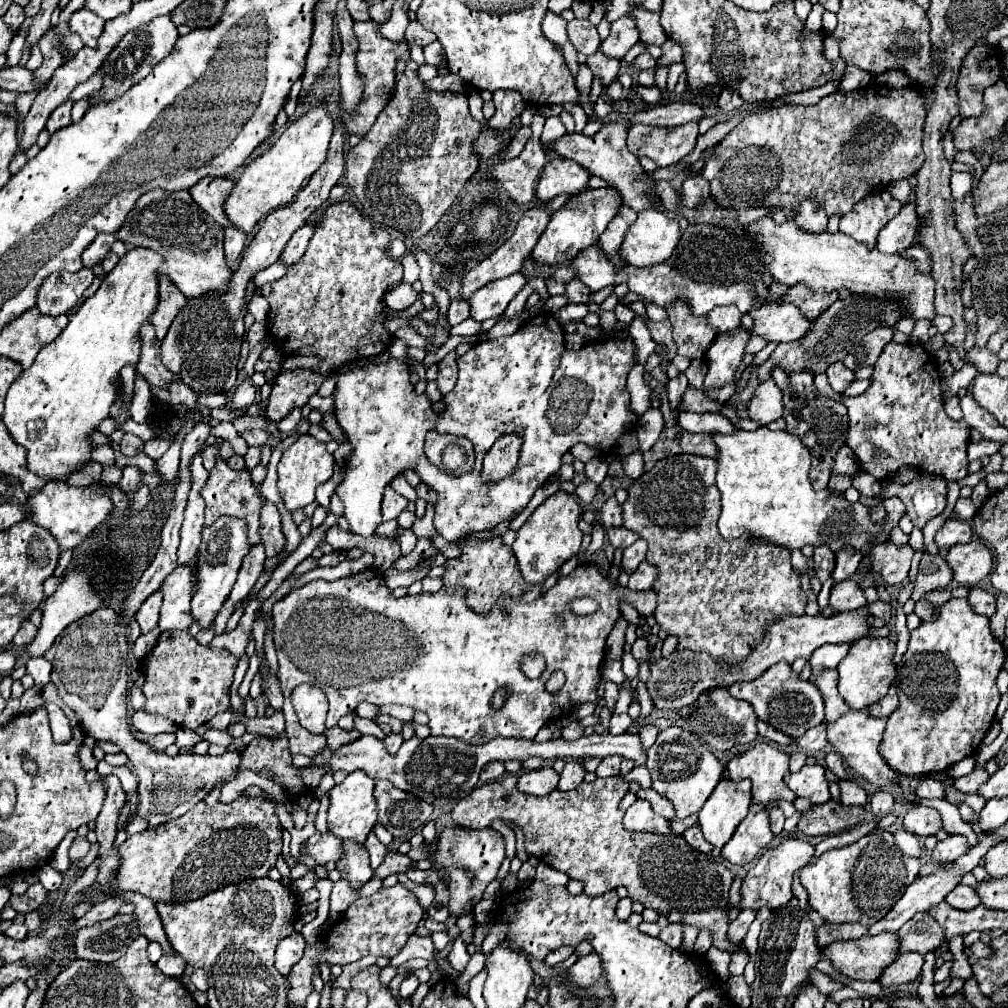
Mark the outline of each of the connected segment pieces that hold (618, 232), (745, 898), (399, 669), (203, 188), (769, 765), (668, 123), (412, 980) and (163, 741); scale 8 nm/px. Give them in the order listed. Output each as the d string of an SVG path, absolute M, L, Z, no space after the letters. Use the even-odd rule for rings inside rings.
M622 205L618 215L610 221L608 229L600 235L600 241L598 241L606 255L614 255L620 251L620 243L624 241L624 235L634 221L636 221L636 213L632 215L632 209L628 205Z
M786 839L776 849L766 851L758 859L758 863L748 871L746 879L742 881L742 887L740 887L740 895L742 895L740 909L752 907L752 911L758 911L764 905L770 907L770 909L786 905L792 899L792 877L794 877L794 871L804 867L810 861L812 855L814 855L814 847L808 841L800 841L800 839Z
M582 563L578 565L570 575L558 579L558 583L546 591L544 595L540 595L540 599L532 601L532 603L514 603L514 601L502 601L500 605L496 605L488 615L480 615L480 613L474 613L466 603L464 603L464 591L462 589L440 589L438 593L430 595L430 593L420 593L420 595L406 595L402 599L396 599L392 595L392 591L386 587L384 579L380 577L380 571L378 569L366 569L358 575L350 575L350 577L344 577L344 579L338 579L338 581L324 581L324 579L316 579L316 581L310 581L308 585L300 587L300 589L294 589L290 591L286 597L282 597L278 603L274 603L274 629L276 629L276 651L278 651L278 663L280 663L280 671L278 671L278 679L280 679L280 687L282 687L282 693L284 693L284 715L286 715L286 737L290 739L290 753L292 755L306 755L310 759L314 759L316 755L320 755L324 749L326 749L326 735L318 735L318 733L310 733L308 729L300 727L298 719L296 719L296 713L294 713L294 707L290 703L290 693L294 691L294 687L298 687L300 683L310 683L314 687L320 687L322 691L326 691L326 697L330 701L330 711L328 711L328 719L326 719L326 729L334 727L338 723L338 719L346 713L352 713L356 709L356 705L360 701L368 701L372 705L388 705L388 703L396 703L396 705L408 705L412 709L418 709L418 711L424 711L428 717L430 717L430 723L428 727L432 729L432 735L444 735L444 737L456 737L464 743L470 743L470 745L480 745L480 743L488 743L490 739L494 737L522 737L522 739L534 739L536 733L552 719L562 719L566 715L570 715L578 705L582 703L596 703L598 705L598 695L596 695L596 685L600 681L600 667L602 667L602 661L604 661L604 647L606 647L606 637L610 635L612 627L616 625L616 621L622 617L622 611L620 611L620 603L626 601L630 603L634 609L640 611L640 615L648 617L654 613L656 609L656 603L658 603L658 595L656 591L648 589L648 591L632 591L628 587L622 587L620 583L612 583L608 579L608 575L600 573L598 567L594 563ZM574 597L592 597L598 601L598 609L592 613L592 615L586 615L586 617L580 617L580 615L574 615L572 609L570 609L570 601ZM536 655L542 655L546 659L546 669L542 671L542 675L538 679L528 679L524 673L522 673L522 659L524 657L536 657ZM552 671L562 671L566 675L566 683L564 683L564 689L560 689L558 693L550 695L544 685L550 677ZM500 687L506 687L508 689L508 697L504 701L504 705L500 709L494 709L492 707L492 697L494 697L494 691L500 689Z
M204 177L192 189L192 199L222 227L230 227L232 221L224 215L224 201L234 189L234 181L228 177Z
M756 743L752 749L736 755L730 763L728 763L728 773L732 781L740 781L740 779L750 779L752 781L752 799L756 803L768 803L768 801L776 801L776 799L786 799L786 801L794 801L796 795L788 789L788 785L784 783L784 775L788 773L788 753L780 751L774 745L768 743Z
M666 103L666 105L656 105L648 107L640 113L634 115L632 123L644 123L644 125L656 125L656 127L676 127L684 125L690 121L702 119L704 111L696 103Z
M412 975L410 977L407 977L403 980L403 982L400 985L400 995L402 996L403 999L411 997L419 985L420 983L416 976Z
M133 730L134 737L140 741L145 741L151 747L157 751L165 751L166 748L175 743L176 735L174 733L161 733L157 735L147 735L143 734L136 730Z

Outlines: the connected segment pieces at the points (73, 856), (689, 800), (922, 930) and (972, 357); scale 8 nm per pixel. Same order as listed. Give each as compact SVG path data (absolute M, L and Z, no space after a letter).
M84 837L74 839L74 841L72 841L72 845L70 845L70 849L68 849L70 861L72 861L72 863L74 863L74 861L80 861L80 859L82 859L82 857L88 853L88 849L90 849L88 839L84 839Z
M668 727L658 733L656 743L648 749L646 767L652 775L652 787L674 803L678 819L700 811L724 771L720 759L708 749L708 745L702 743L694 731L682 727Z
M928 913L914 915L908 923L904 923L904 927L900 927L898 935L900 935L900 953L914 951L924 955L928 951L938 949L940 943L944 941L944 931Z
M972 347L970 351L966 351L966 361L976 365L980 373L994 373L1000 359L992 355L986 347Z

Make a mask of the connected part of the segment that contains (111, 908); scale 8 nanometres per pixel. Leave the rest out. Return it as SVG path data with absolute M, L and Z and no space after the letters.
M106 899L106 901L100 901L100 903L94 903L92 909L76 921L76 927L86 927L86 925L92 925L96 921L104 921L108 917L114 917L118 911L120 911L122 903L120 899Z

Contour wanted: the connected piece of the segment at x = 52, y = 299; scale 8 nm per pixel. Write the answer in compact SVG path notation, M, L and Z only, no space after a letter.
M82 267L76 273L56 271L44 279L38 291L38 309L42 315L58 317L70 313L84 297L84 291L94 281L90 267Z

